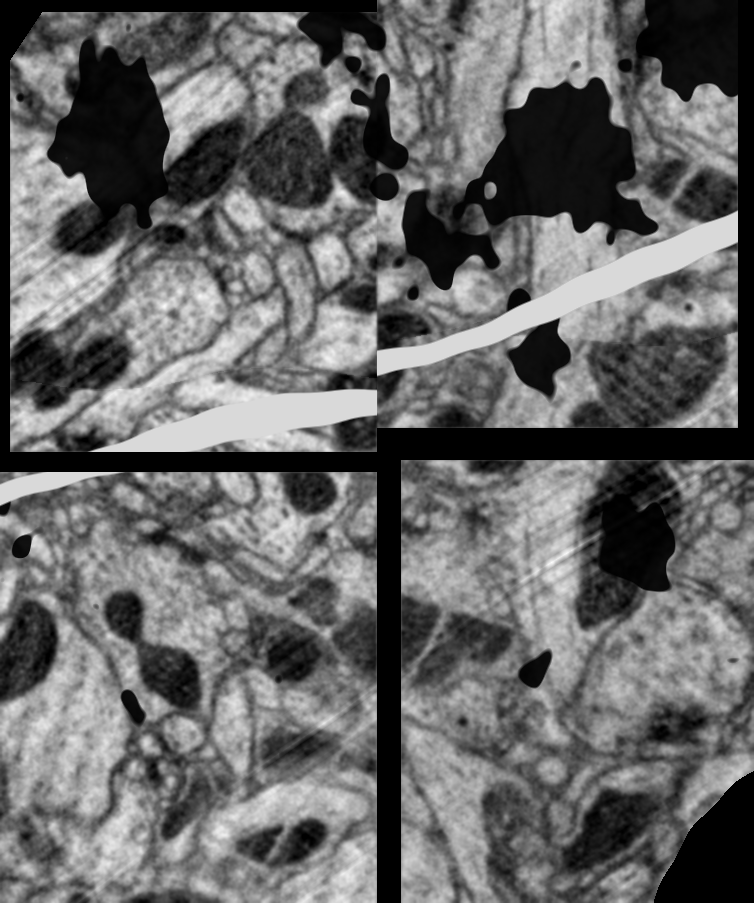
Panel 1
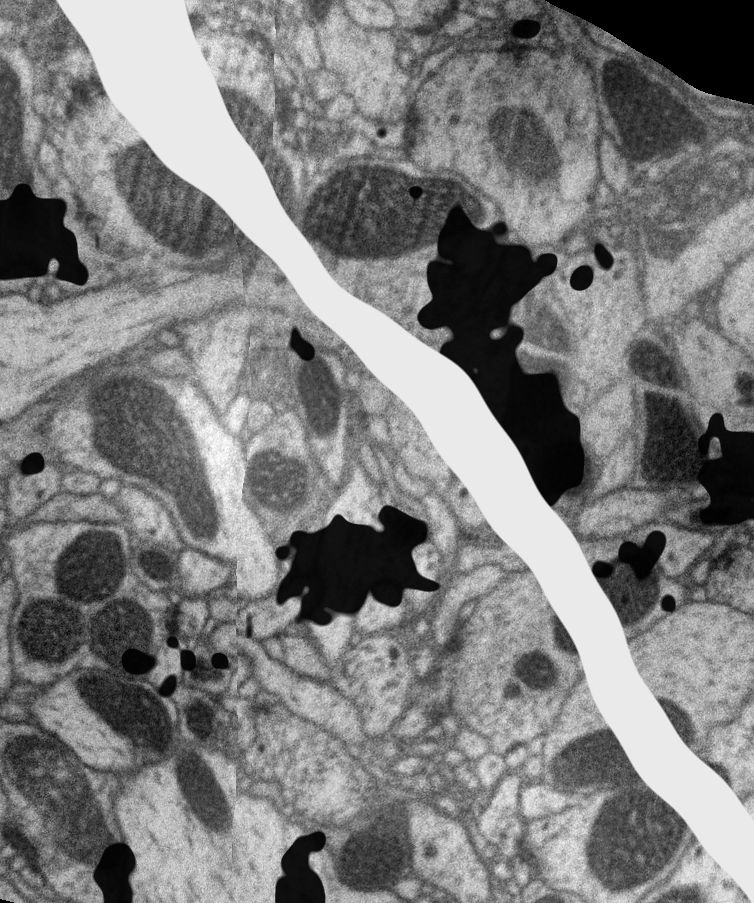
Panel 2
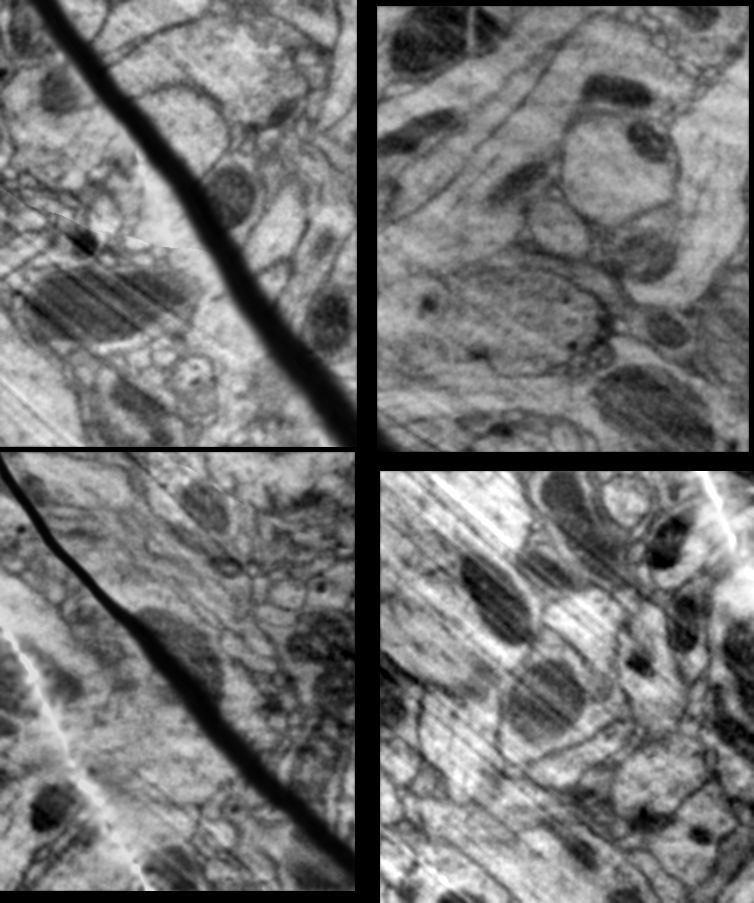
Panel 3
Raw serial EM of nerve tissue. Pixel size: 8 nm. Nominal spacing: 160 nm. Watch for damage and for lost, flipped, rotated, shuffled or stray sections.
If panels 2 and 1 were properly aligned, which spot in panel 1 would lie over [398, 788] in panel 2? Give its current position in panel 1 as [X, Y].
[68, 415]

